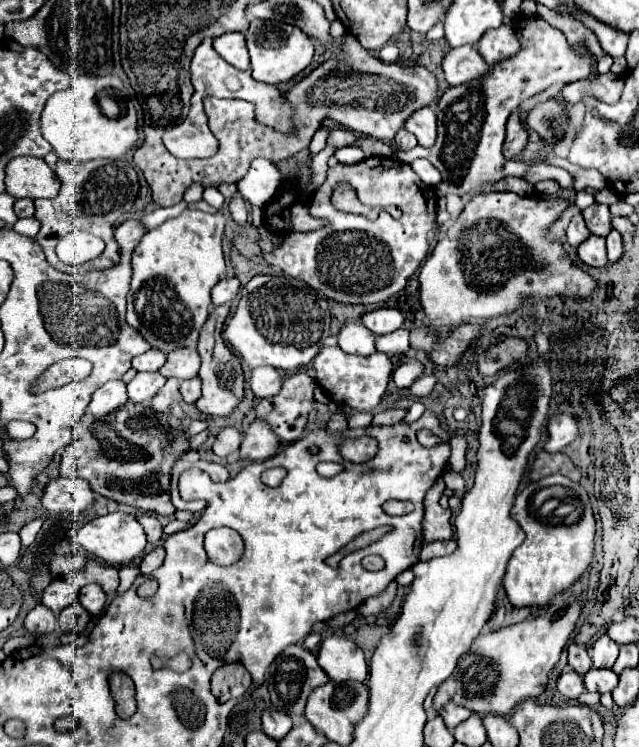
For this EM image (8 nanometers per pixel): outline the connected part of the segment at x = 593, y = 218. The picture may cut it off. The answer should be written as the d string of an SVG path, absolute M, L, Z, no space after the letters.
M593 204L583 210L583 218L587 228L597 236L607 236L611 230L611 214L609 208L603 204Z

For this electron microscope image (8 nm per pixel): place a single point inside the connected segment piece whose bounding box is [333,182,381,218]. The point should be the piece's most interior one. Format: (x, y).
(344, 198)

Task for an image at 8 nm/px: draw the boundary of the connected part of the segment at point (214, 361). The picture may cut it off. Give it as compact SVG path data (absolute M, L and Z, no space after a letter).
M215 306L213 312L209 314L209 322L201 328L201 338L199 338L199 354L201 354L201 370L199 376L203 380L203 396L195 402L195 406L209 416L227 416L243 398L245 390L245 376L241 370L241 362L237 356L231 354L231 350L225 346L221 338L221 330L225 324L225 318L229 314L229 306Z

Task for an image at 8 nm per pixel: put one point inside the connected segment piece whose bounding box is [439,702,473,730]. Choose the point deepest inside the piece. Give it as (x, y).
(452, 714)

